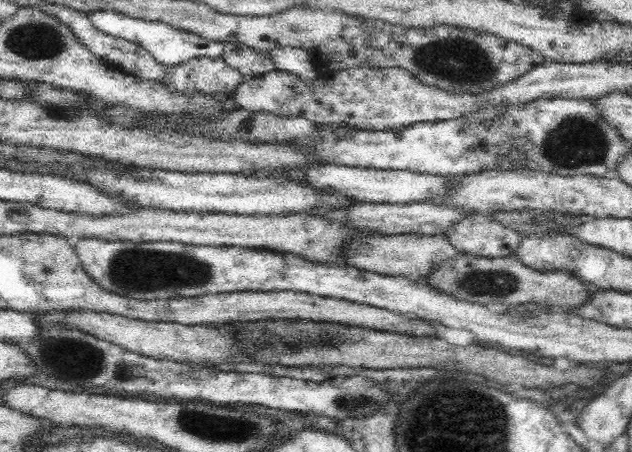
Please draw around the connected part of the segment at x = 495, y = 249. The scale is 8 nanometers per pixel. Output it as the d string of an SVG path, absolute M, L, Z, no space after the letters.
M474 212L444 234L461 253L486 259L514 257L522 237L480 212Z

